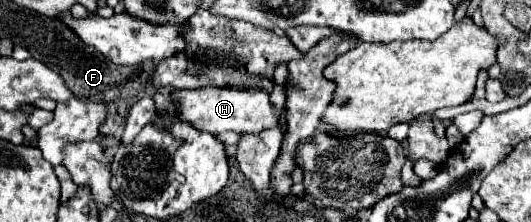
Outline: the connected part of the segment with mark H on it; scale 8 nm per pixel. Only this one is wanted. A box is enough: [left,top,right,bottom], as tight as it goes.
[154,88,282,134]

